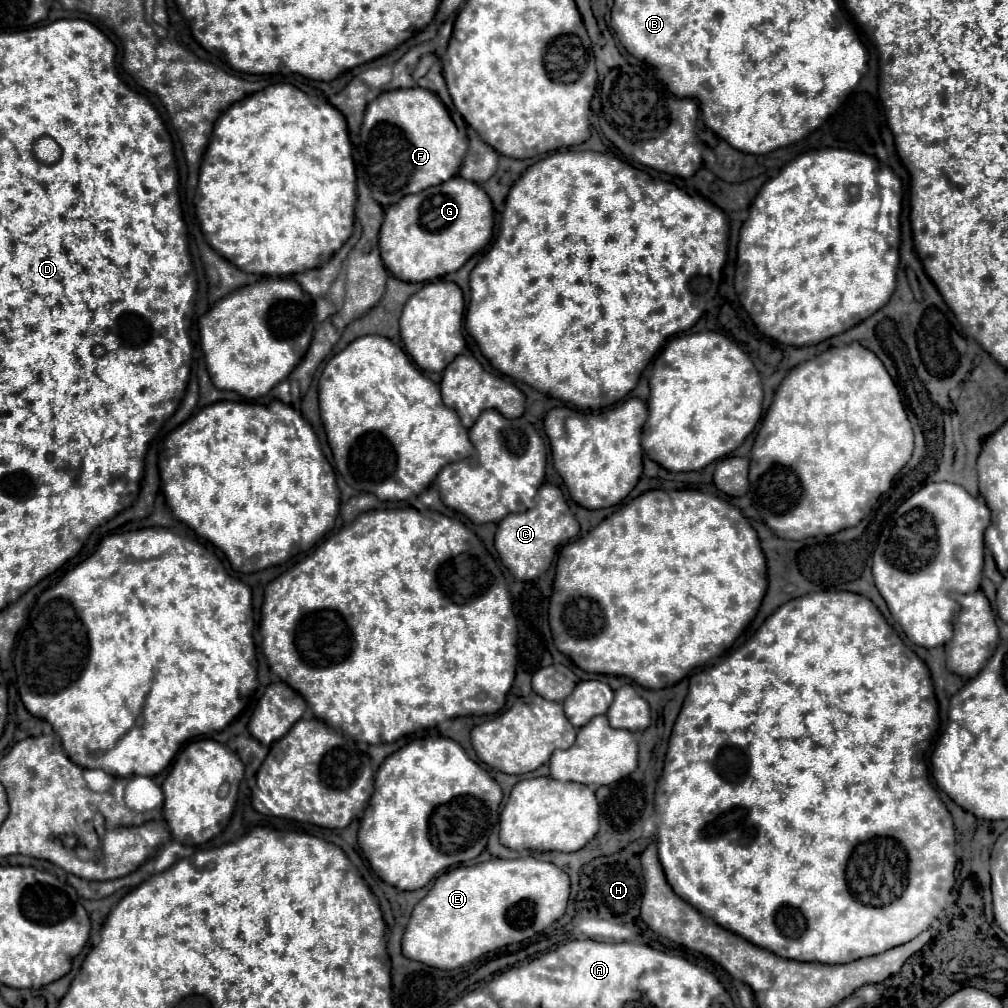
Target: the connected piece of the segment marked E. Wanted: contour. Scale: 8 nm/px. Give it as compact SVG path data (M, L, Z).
M533 856L519 860L491 858L475 866L454 866L435 880L429 894L413 908L403 934L403 954L411 960L441 970L465 966L485 954L501 950L507 944L517 944L543 932L565 912L569 892L569 876L555 864L535 860Z

